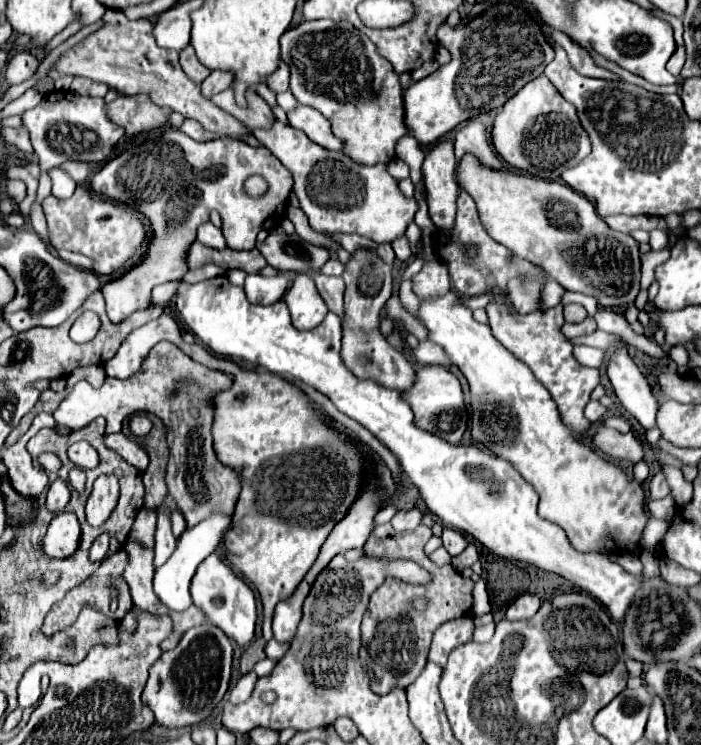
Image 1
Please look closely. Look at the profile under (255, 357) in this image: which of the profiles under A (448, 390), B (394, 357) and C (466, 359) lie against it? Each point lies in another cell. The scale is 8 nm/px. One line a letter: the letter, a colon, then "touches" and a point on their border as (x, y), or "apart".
A: touches (426, 430)
B: touches (357, 375)
C: touches (539, 498)

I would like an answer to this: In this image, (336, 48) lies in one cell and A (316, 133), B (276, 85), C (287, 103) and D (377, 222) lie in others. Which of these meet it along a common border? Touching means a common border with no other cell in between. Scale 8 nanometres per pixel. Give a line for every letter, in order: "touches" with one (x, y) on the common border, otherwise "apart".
A: touches (326, 119)
B: touches (289, 71)
C: touches (293, 95)
D: touches (359, 163)

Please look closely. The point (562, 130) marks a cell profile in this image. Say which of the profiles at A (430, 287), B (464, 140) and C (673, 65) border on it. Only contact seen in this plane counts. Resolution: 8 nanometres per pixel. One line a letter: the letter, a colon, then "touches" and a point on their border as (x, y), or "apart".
A: apart
B: touches (491, 140)
C: apart

